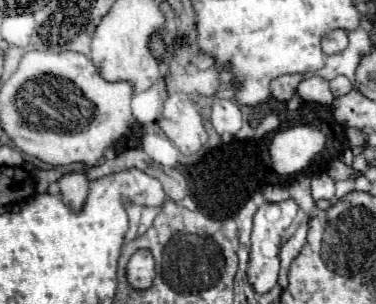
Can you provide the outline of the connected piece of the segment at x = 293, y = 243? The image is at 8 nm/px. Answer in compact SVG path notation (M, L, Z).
M307 220L303 222L303 226L281 246L279 252L279 260L281 260L281 270L279 270L279 286L285 288L287 286L287 272L289 272L289 264L293 262L293 258L299 254L299 250L305 246L305 236L307 236Z

